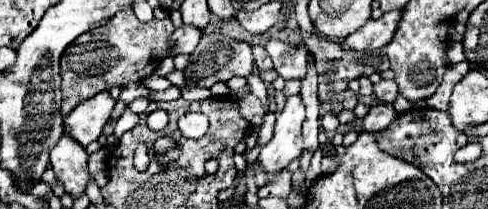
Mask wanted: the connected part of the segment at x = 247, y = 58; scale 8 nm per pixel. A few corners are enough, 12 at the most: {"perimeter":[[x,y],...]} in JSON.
{"perimeter":[[204,33],[184,69],[188,85],[248,77],[252,47]]}

